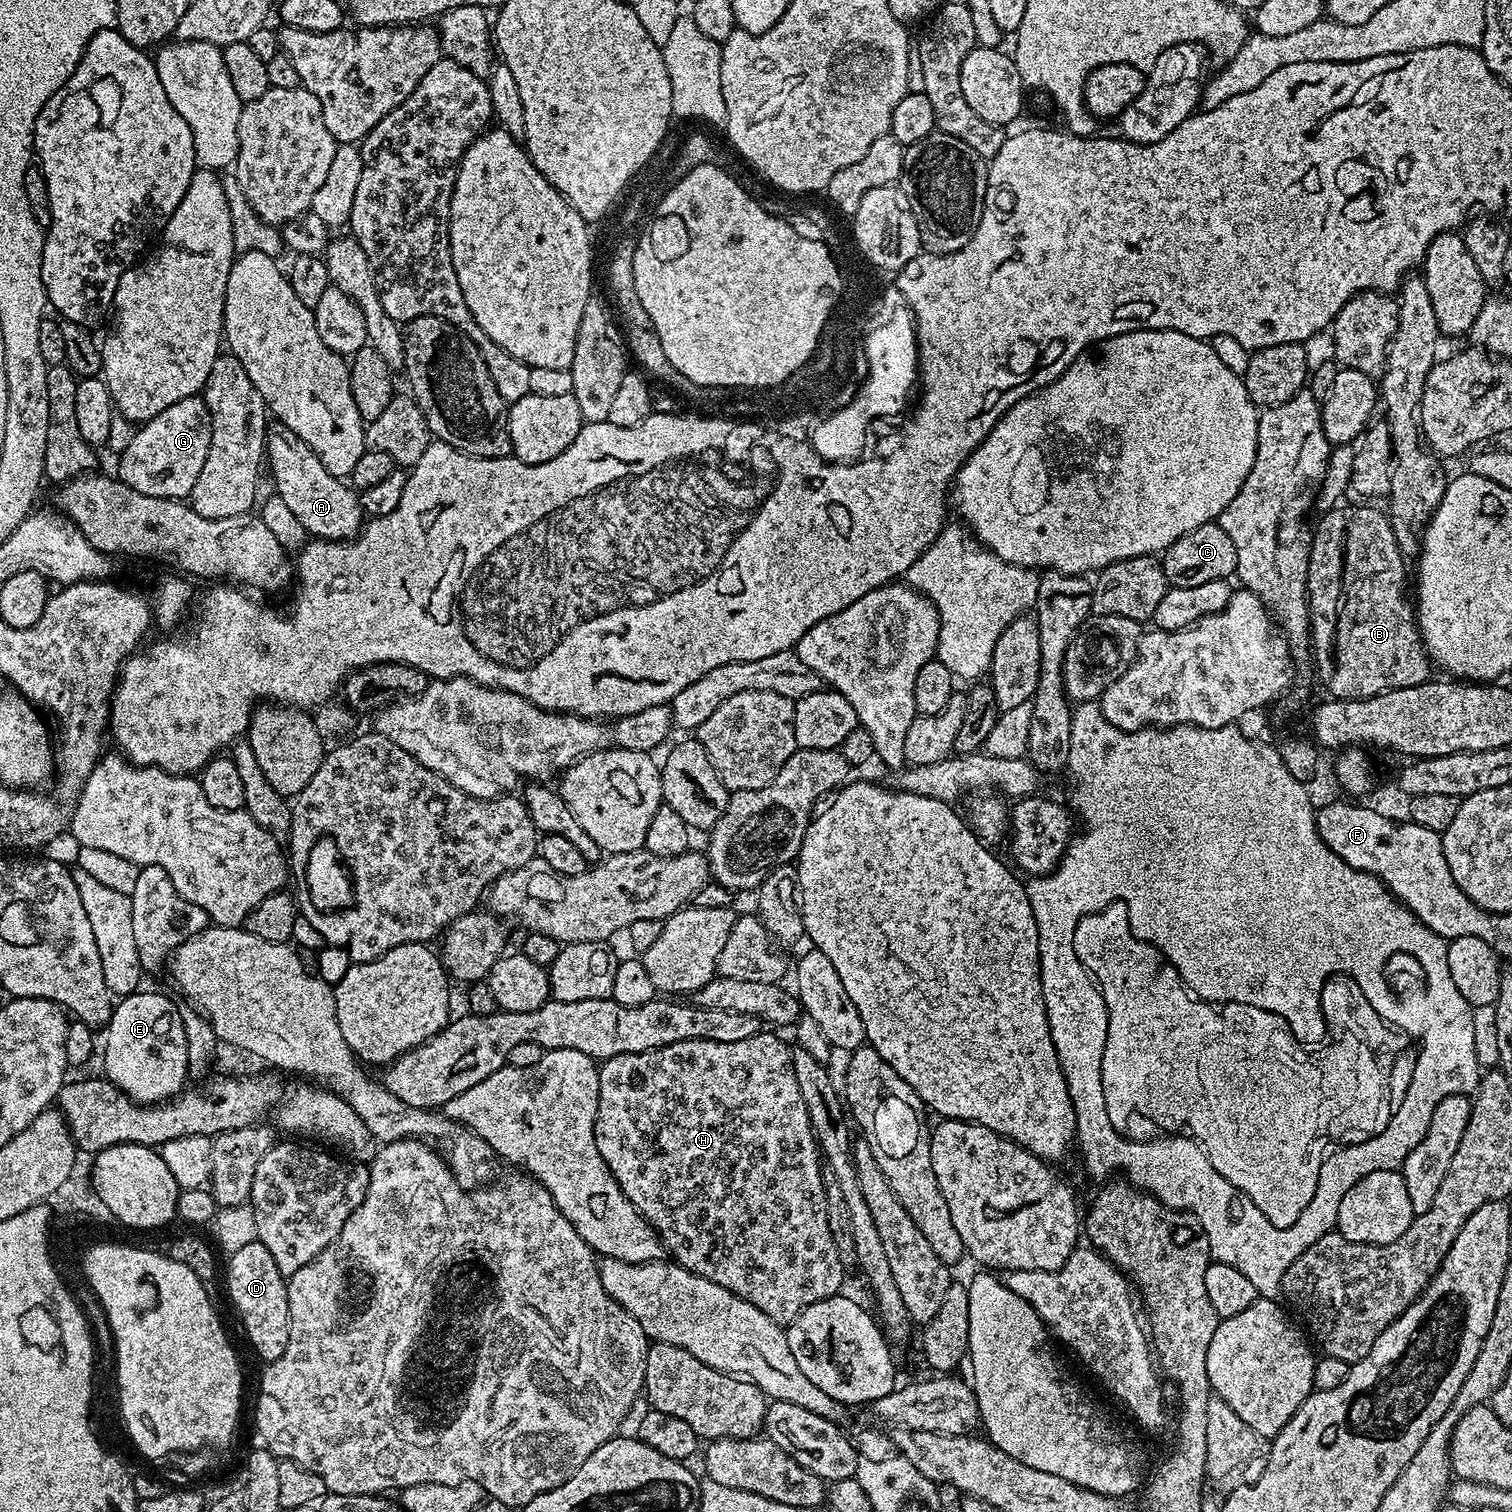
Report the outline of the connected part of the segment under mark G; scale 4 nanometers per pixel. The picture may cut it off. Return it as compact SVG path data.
M203 395L182 398L137 428L140 429L129 438L116 468L115 475L120 483L143 496L163 500L183 501L191 497L202 462L206 462L206 454L210 454L212 419Z

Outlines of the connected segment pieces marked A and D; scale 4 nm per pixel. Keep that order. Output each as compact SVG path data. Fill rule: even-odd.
M269 423L264 434L264 451L267 471L268 468L272 471L276 492L285 510L309 532L309 537L347 542L359 533L366 520L364 511L360 509L359 495L343 479L330 474L330 470L322 466L318 454L310 450L310 446L290 430L290 426Z
M260 1243L247 1244L242 1250L231 1253L228 1260L228 1296L240 1315L240 1324L252 1343L252 1348L271 1362L282 1358L286 1342L290 1338L290 1310L288 1309L288 1285L286 1277L274 1266L270 1250Z

